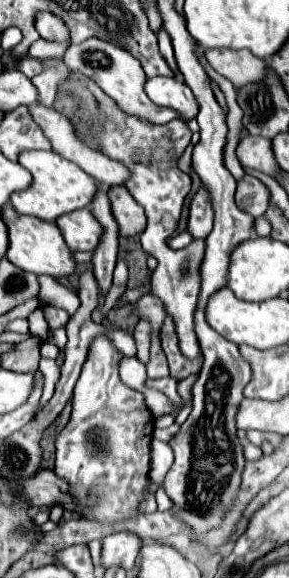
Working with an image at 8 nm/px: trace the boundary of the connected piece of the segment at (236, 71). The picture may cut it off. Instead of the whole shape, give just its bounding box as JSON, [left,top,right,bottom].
[206,49,266,87]

